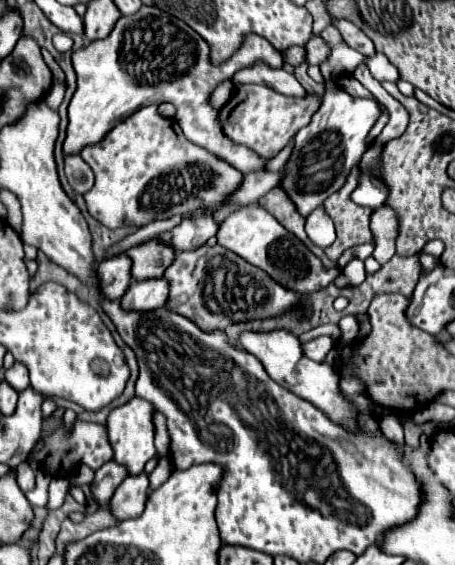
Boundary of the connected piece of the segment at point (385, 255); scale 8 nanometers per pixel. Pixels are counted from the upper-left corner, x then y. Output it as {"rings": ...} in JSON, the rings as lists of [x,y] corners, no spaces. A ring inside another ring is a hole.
{"rings":[[[382,205],[372,213],[370,229],[374,231],[376,241],[372,256],[383,265],[396,253],[395,240],[400,229],[400,217],[390,205]]]}

